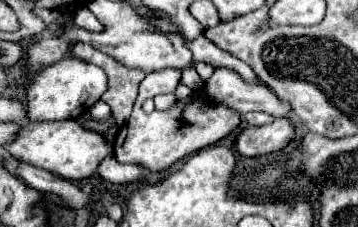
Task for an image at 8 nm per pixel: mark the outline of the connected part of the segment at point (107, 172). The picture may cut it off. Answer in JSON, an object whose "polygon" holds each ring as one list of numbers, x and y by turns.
{"polygon":[[108,156,100,168,98,168,98,174,108,180,108,182,114,182,114,184,128,184,128,182,136,182,138,178,142,178,144,170,140,170,140,166,134,166,134,164,120,164,116,162,112,156]]}

